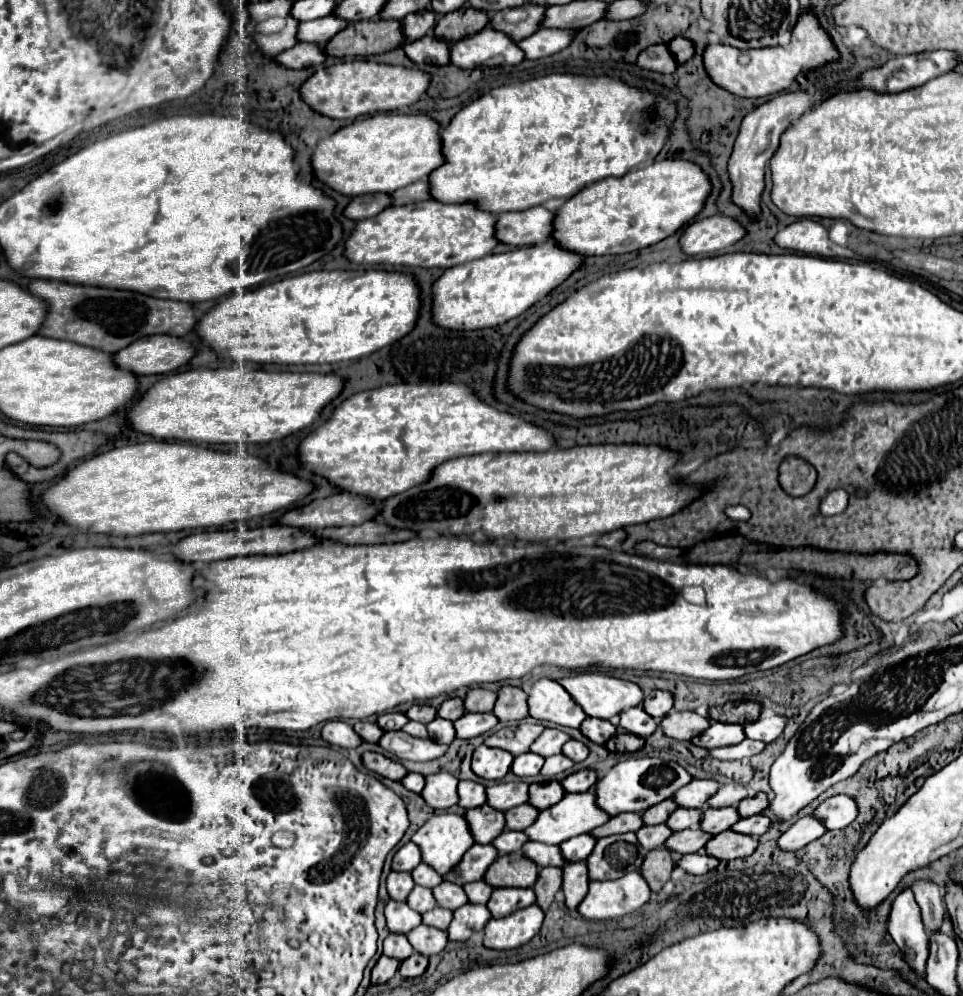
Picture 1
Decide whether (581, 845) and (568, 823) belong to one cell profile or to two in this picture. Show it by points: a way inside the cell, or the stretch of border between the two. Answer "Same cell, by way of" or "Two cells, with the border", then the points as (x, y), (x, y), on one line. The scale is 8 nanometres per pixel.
Two cells, with the border (559, 846), (561, 843), (565, 843), (566, 840), (574, 839), (576, 836), (586, 835), (590, 833)

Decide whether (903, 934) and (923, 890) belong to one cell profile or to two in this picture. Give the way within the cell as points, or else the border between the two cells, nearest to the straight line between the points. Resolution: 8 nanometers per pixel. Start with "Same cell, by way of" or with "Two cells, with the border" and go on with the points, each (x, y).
Two cells, with the border (911, 889), (911, 891), (914, 893), (914, 898), (916, 899), (918, 906), (920, 907), (924, 928), (926, 929), (926, 932), (929, 933)

